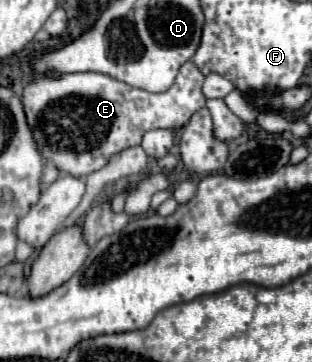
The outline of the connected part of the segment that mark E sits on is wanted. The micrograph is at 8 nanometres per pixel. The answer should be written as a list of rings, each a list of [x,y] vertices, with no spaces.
[[[192,60],[180,66],[174,84],[160,94],[128,86],[106,74],[62,74],[28,82],[22,94],[22,104],[44,160],[54,164],[60,172],[80,178],[106,166],[114,154],[140,146],[142,136],[148,130],[166,128],[178,132],[190,116],[206,104],[202,82],[204,74]]]

